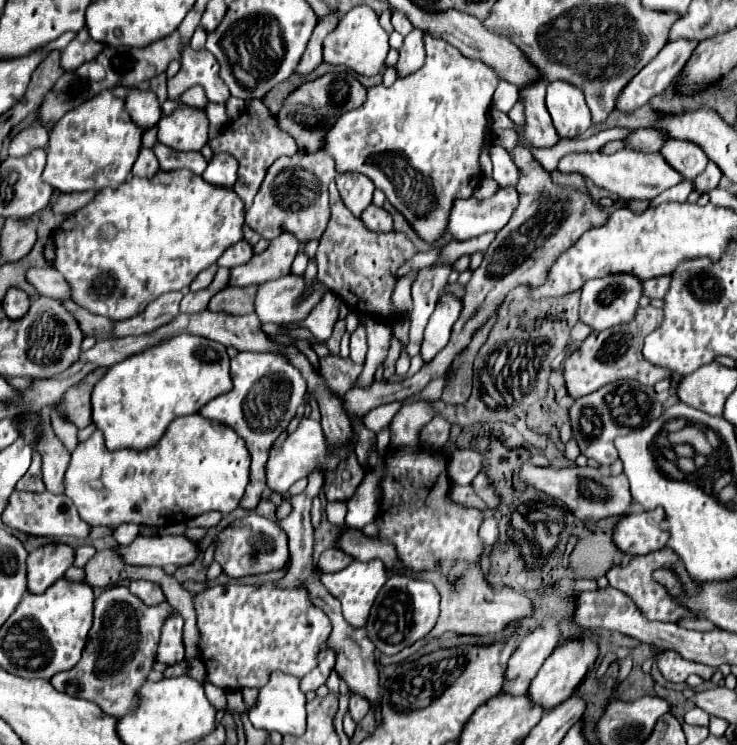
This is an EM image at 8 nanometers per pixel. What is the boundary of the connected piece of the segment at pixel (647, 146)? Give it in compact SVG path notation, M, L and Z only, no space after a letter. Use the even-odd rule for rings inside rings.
M639 128L631 134L627 146L633 150L643 150L643 152L659 152L659 148L665 144L665 140L667 138L653 128Z

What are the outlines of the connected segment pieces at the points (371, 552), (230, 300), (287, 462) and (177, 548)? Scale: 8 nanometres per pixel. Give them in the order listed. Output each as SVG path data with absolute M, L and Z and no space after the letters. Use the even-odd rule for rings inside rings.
M345 530L337 540L337 548L355 560L375 560L379 558L383 564L395 564L395 548L391 544L375 542L375 538L363 536L359 530Z
M227 286L211 298L209 310L225 312L225 314L249 314L253 312L255 292L257 292L255 286L249 286L249 288Z
M303 418L299 422L299 426L295 428L295 432L287 434L287 438L283 440L281 446L271 446L269 450L269 460L267 460L267 470L265 470L265 484L271 492L277 492L277 494L287 494L289 486L301 478L307 478L307 474L315 468L315 466L321 466L321 470L335 470L337 464L341 460L345 460L347 456L347 450L341 450L337 456L331 456L329 454L329 448L327 448L327 442L325 442L325 434L321 430L321 424L317 420L311 420L311 418Z
M137 536L129 546L117 546L119 558L129 566L189 564L197 556L197 544L185 536Z

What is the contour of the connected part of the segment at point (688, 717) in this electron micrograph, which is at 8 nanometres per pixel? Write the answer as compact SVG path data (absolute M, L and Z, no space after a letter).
M693 708L693 710L689 710L689 712L685 714L685 722L687 722L687 724L693 724L693 726L707 726L707 724L709 724L709 716L707 716L703 710Z

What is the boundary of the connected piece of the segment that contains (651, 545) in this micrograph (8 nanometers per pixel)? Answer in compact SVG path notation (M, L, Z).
M661 508L651 512L633 512L623 516L613 526L615 546L631 556L643 556L661 550L667 542L667 532L659 528L665 514Z

